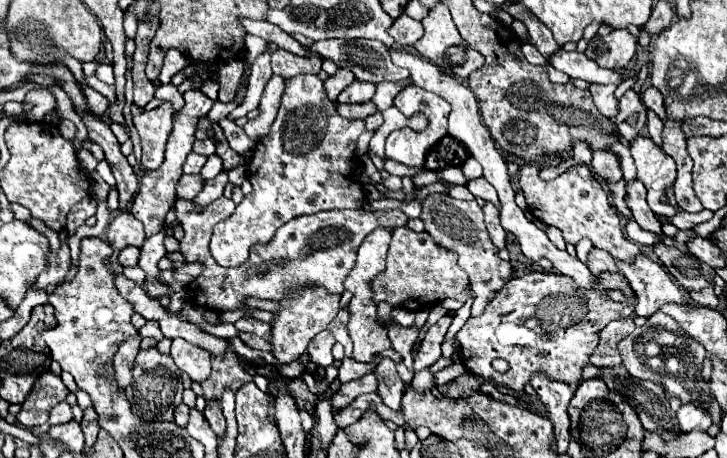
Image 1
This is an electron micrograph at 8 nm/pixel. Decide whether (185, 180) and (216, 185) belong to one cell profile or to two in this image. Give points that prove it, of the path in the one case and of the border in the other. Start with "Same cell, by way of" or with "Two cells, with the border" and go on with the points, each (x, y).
Two cells, with the border (193, 200), (198, 196), (198, 193), (200, 193), (200, 191), (204, 188), (205, 180)

